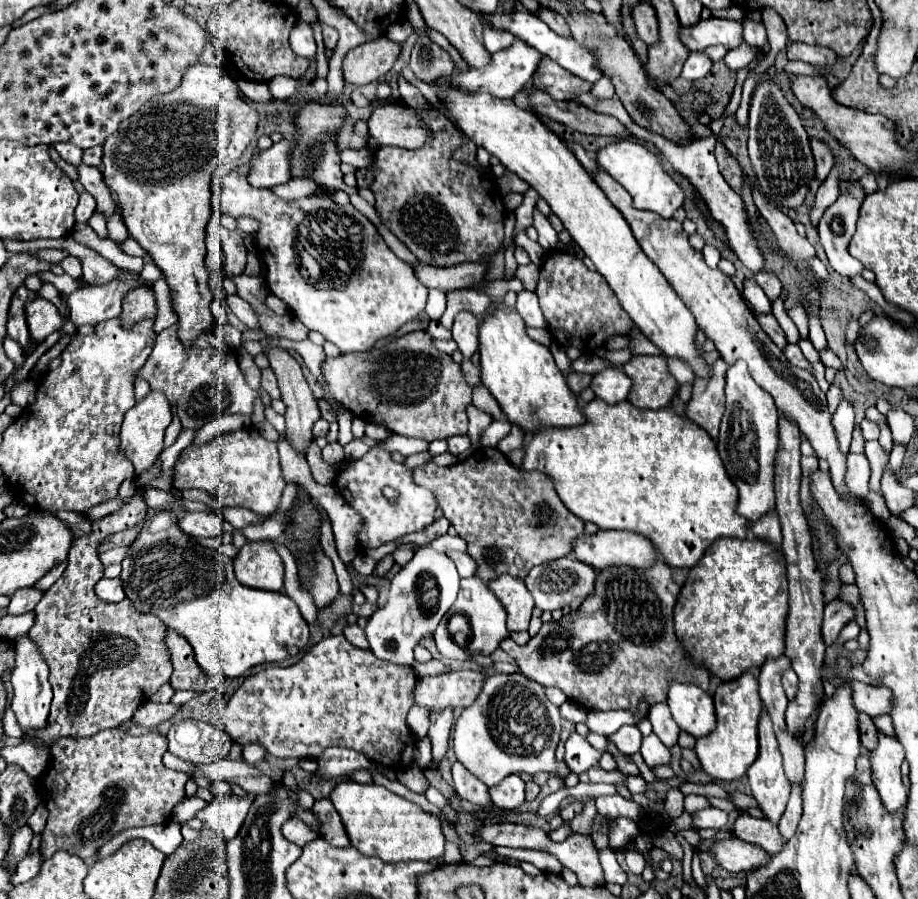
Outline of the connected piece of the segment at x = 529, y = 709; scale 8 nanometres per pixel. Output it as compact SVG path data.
M513 672L513 674L487 674L483 688L477 696L477 700L461 712L461 716L455 722L453 732L453 746L457 760L469 768L481 782L487 786L497 786L505 776L515 772L555 772L557 776L565 778L569 768L565 764L559 764L555 760L555 748L559 744L561 734L561 714L555 704L551 704L545 696L545 688L527 676Z

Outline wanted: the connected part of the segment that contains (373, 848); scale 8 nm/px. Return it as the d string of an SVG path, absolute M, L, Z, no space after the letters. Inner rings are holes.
M341 782L331 792L331 800L341 814L351 844L365 856L377 856L383 862L423 860L431 862L443 856L445 836L437 814L425 812L417 804L389 792L379 784Z

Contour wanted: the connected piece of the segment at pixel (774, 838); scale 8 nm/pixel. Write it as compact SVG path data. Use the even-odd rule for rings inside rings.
M747 812L735 820L733 832L737 838L757 844L763 850L767 850L769 854L779 854L785 848L785 840L781 838L781 832L775 824L769 824L767 820L753 818Z

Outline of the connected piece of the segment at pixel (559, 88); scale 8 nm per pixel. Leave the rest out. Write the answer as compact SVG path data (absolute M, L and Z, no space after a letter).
M543 58L539 70L533 76L533 86L545 90L555 100L571 100L583 92L591 92L593 84L569 74L551 58Z

